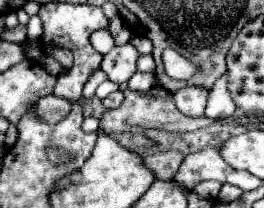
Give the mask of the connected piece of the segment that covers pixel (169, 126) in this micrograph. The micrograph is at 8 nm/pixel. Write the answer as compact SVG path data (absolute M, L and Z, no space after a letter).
M126 89L124 91L124 103L118 107L118 109L112 109L112 111L104 111L102 113L102 119L100 119L100 129L104 133L132 133L134 129L162 129L162 131L196 131L200 127L206 127L210 123L214 123L212 119L208 117L198 117L198 119L192 119L192 117L186 117L182 115L176 105L174 105L174 99L172 99L172 93L168 93L168 101L164 97L158 97L152 91L148 93L140 93L140 91L132 91L132 89Z

